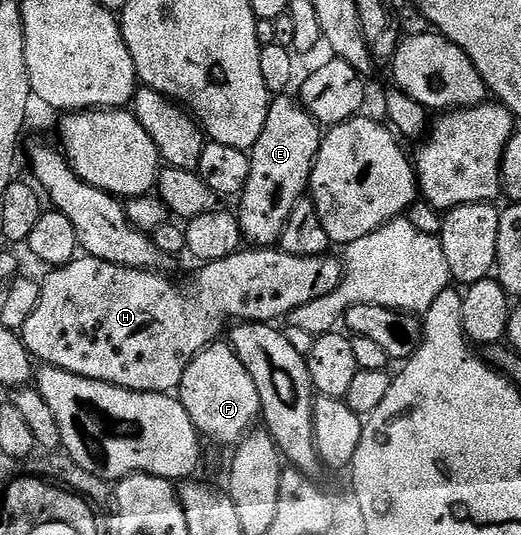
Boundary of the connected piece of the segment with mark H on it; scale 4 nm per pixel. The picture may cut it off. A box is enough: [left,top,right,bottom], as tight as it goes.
[21,246,343,393]

